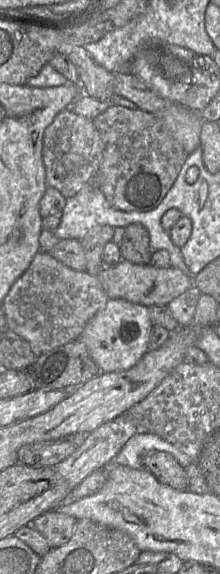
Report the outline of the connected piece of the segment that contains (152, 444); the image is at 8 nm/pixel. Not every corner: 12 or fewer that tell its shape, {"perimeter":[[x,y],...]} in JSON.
{"perimeter":[[139,432],[126,442],[112,462],[145,468],[150,450],[172,454],[184,468],[185,453],[160,436]]}

